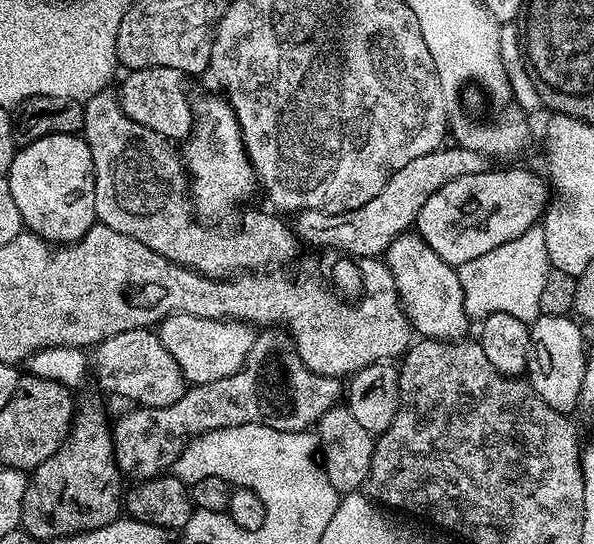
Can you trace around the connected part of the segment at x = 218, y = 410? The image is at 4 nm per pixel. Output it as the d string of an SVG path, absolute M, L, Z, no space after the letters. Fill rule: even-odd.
M263 330L256 335L253 346L245 358L245 362L233 374L221 378L217 382L196 384L188 387L177 402L164 408L132 407L113 424L115 438L115 461L119 464L119 471L131 482L152 480L154 476L174 469L188 443L197 436L212 432L218 428L253 424L256 421L265 426L273 426L273 430L282 432L305 432L312 426L318 425L319 419L330 408L336 407L341 400L341 384L335 378L315 378L312 384L299 384L298 372L301 372L299 357L290 347L283 348L284 337L271 330Z

